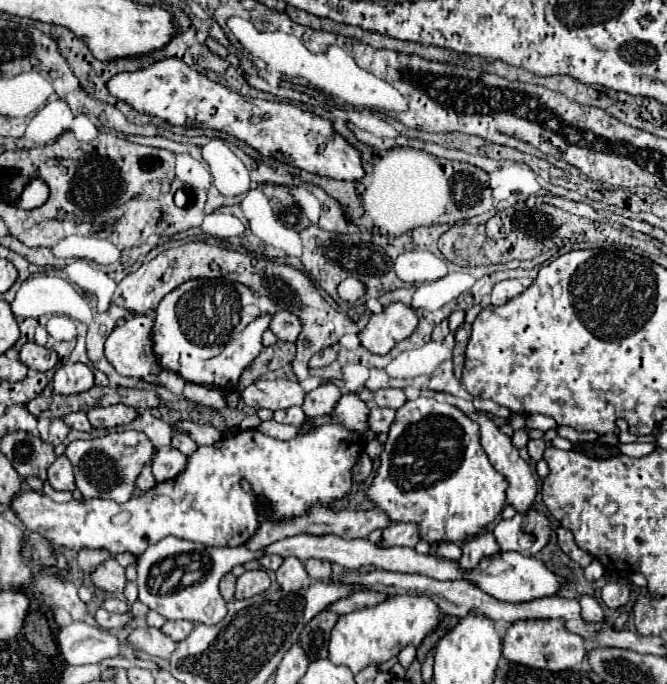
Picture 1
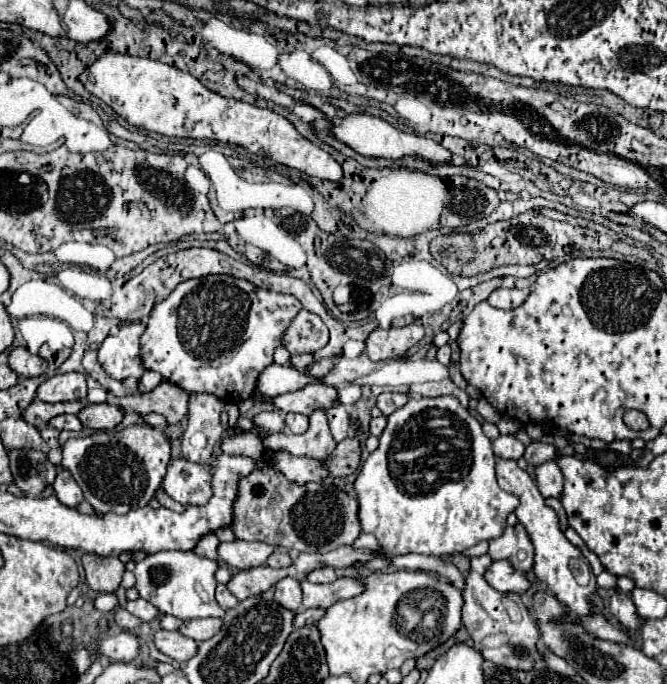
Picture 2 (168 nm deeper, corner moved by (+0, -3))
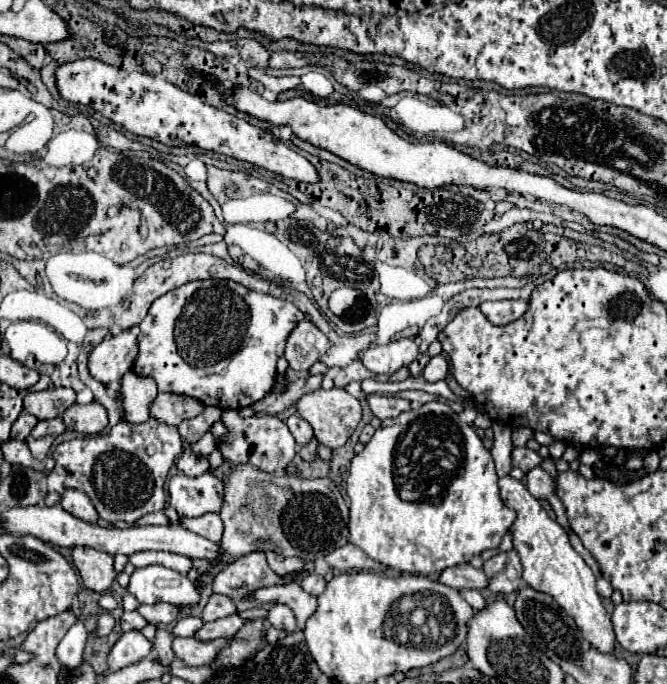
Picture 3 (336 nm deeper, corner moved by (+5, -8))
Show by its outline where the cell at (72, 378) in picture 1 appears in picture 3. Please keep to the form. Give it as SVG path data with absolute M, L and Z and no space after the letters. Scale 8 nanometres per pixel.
M52 388L42 392L28 392L24 398L24 410L34 414L38 420L50 420L62 416L66 408L76 402L76 392L72 388Z

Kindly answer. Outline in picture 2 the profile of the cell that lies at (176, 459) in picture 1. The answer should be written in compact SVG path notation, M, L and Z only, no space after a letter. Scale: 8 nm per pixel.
M175 459L167 467L163 491L183 505L205 505L213 495L211 467L189 463L187 459Z

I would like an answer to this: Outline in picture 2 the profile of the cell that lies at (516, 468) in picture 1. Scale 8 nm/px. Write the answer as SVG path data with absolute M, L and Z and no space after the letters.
M497 459L497 481L499 487L503 487L507 493L513 493L519 497L519 507L515 509L515 515L519 519L519 523L527 529L527 535L535 547L535 565L533 565L533 573L539 581L547 583L549 591L553 591L553 595L565 603L569 607L569 611L577 617L585 617L593 613L593 601L589 599L595 591L597 591L597 583L595 583L595 575L591 575L589 585L579 585L577 583L577 573L583 571L583 567L587 567L587 559L583 557L583 553L567 541L567 537L563 535L561 527L559 527L559 519L557 513L545 503L543 495L539 493L535 481L529 477L527 471L519 469L519 465L513 459Z

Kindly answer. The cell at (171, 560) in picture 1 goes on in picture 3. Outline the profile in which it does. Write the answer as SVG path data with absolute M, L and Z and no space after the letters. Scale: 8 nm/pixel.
M166 566L136 568L130 576L128 592L134 594L140 604L166 602L180 610L194 608L200 602L200 586L186 574Z

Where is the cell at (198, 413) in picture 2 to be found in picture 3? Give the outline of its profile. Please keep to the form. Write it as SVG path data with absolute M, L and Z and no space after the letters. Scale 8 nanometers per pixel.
M184 448L182 456L176 462L178 470L184 472L186 476L200 476L204 472L210 470L210 462L206 456L198 456L196 452L192 452L192 448Z

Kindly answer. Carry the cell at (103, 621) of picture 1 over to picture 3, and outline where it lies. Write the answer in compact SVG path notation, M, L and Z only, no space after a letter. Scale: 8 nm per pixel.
M124 612L120 618L122 630L142 630L148 622L138 612Z

